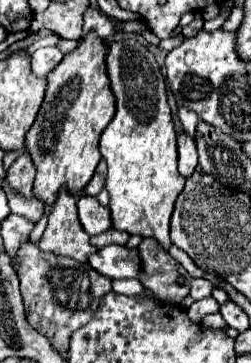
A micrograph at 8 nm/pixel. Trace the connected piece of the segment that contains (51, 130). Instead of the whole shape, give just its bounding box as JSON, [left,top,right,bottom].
[25,33,115,205]

